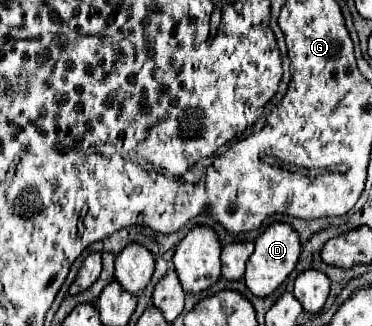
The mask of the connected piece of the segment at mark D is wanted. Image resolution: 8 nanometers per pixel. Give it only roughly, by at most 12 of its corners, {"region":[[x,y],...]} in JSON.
{"region":[[270,224],[244,274],[254,296],[270,296],[296,268],[300,238]]}

